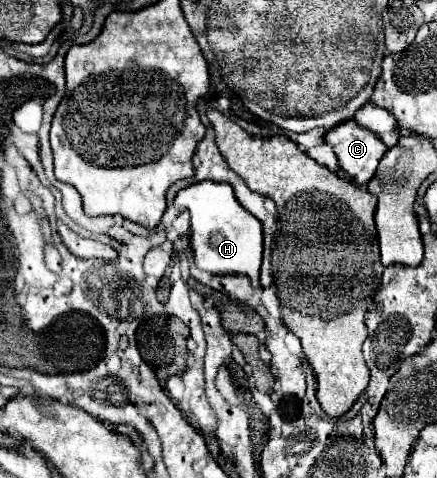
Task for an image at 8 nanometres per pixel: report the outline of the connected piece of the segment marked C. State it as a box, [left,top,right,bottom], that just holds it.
[325,121,387,185]

